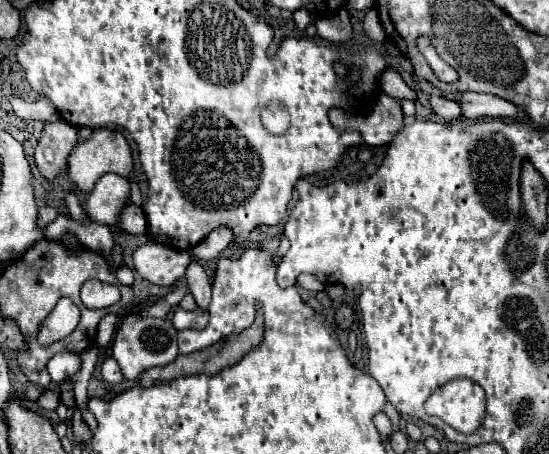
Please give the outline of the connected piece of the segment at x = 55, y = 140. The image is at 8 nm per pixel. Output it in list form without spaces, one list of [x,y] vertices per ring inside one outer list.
[[[63,120],[47,122],[35,150],[35,162],[39,172],[53,180],[67,168],[67,156],[77,144],[77,128]]]

